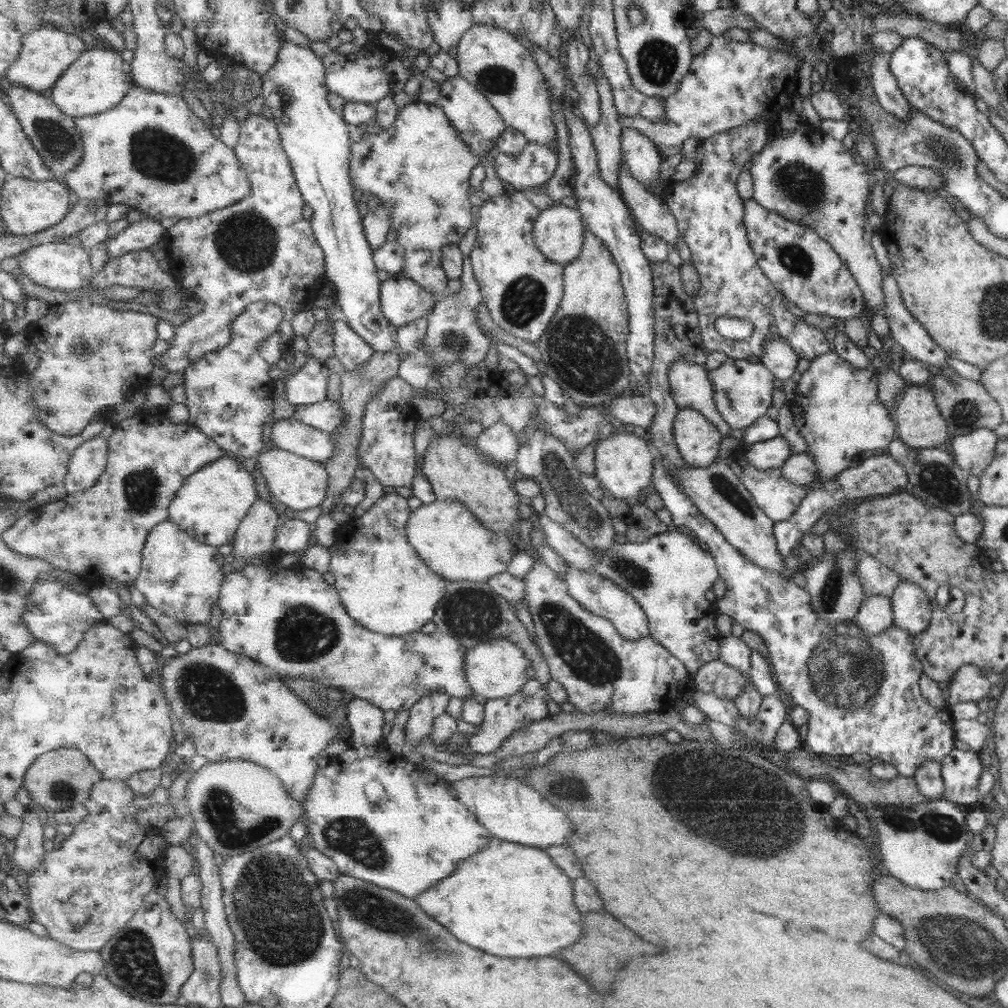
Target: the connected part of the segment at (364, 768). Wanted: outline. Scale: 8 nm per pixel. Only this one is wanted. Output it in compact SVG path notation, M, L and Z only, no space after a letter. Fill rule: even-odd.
M355 697L348 706L349 722L353 728L351 749L340 760L342 768L322 767L317 774L315 787L304 803L308 814L307 834L309 844L332 858L342 873L378 886L398 890L403 895L416 898L436 882L448 878L462 862L482 852L494 840L493 831L485 826L474 810L460 798L454 783L414 765L414 770L396 768L394 760L386 760L388 754L374 752L384 740L386 712L369 700Z

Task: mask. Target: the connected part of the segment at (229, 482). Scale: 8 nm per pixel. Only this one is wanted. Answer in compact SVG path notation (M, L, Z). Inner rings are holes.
M234 457L220 458L188 478L174 499L169 519L177 523L182 530L189 531L194 538L219 547L233 544L242 521L256 502L258 490L250 463Z

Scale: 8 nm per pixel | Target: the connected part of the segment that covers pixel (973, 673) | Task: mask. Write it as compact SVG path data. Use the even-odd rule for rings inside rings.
M971 664L962 665L949 682L950 697L946 706L958 702L978 702L982 698L988 699L990 686L986 674L978 667Z

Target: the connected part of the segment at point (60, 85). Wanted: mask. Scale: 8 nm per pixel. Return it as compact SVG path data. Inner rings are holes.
M96 45L96 49L87 50L66 72L65 76L53 88L54 101L61 110L72 117L86 117L100 115L117 107L125 101L130 90L134 88L134 67L121 52L106 50ZM80 64L84 74L92 78L104 80L80 80ZM132 72L132 78L130 78ZM130 78L130 80L128 80Z

